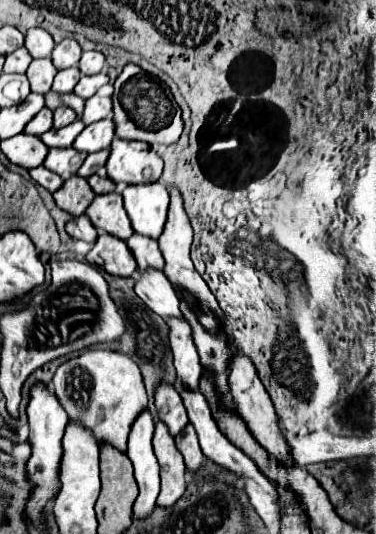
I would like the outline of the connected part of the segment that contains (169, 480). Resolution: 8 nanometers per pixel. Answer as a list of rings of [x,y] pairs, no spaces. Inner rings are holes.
[[[161,421],[155,427],[153,449],[161,465],[161,493],[157,497],[157,505],[171,507],[185,491],[185,463],[175,447],[173,437],[167,433],[167,425]]]

